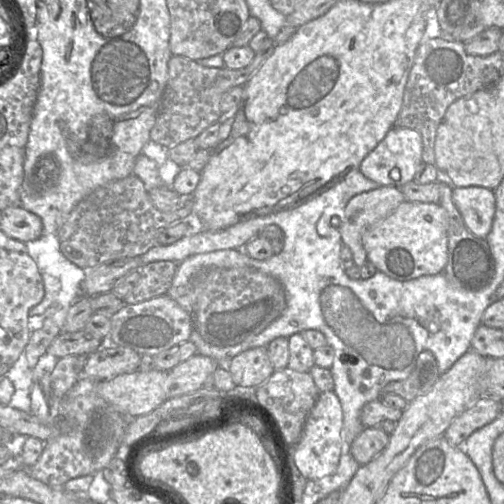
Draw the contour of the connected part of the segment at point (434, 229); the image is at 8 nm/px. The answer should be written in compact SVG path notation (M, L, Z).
M404 201L362 234L367 260L378 271L399 280L443 273L448 261L448 214L439 203Z

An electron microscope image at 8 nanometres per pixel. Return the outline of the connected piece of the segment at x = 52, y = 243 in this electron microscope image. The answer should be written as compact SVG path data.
M57 234L41 235L38 239L25 242L29 256L41 273L47 273L61 282L56 301L44 314L28 318L31 333L40 329L47 317L62 307L70 307L81 295L80 284L86 271L69 261L60 250Z

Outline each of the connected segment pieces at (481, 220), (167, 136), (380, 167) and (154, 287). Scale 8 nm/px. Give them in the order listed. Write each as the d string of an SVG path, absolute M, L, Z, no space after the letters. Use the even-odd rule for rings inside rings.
M479 186L454 187L452 198L467 229L479 238L485 238L495 215L494 191Z
M285 25L272 39L267 39L263 49L241 69L205 67L195 60L172 55L168 61L168 80L160 102L157 118L150 131L150 140L170 148L188 139L195 139L210 125L220 122L223 113L220 101L224 93L235 86L244 86L274 50L284 44L296 32L295 27Z
M393 126L363 159L359 170L379 186L401 188L414 180L422 162L421 134L414 129ZM392 169L399 170L399 180L390 177Z
M157 261L142 265L137 269L140 279L134 289L123 299L124 304L137 304L165 295L171 286L177 264L173 261Z

